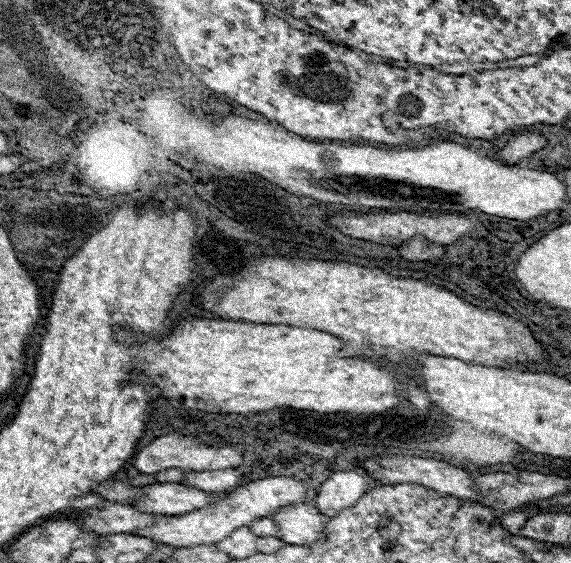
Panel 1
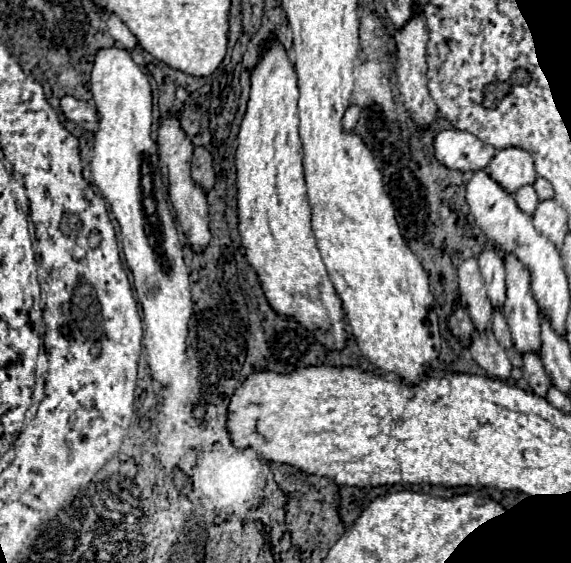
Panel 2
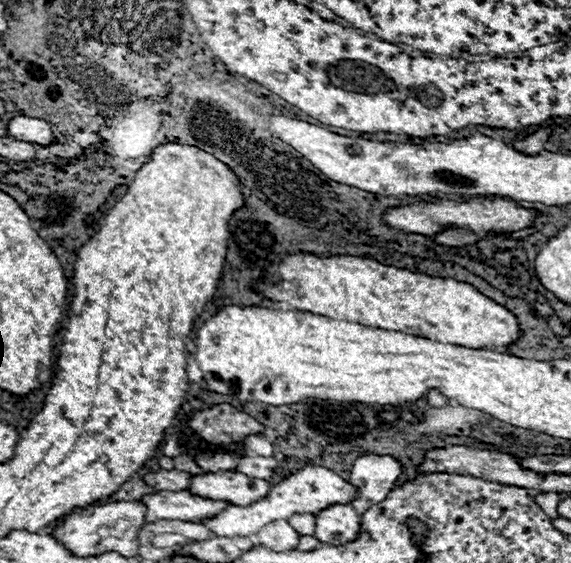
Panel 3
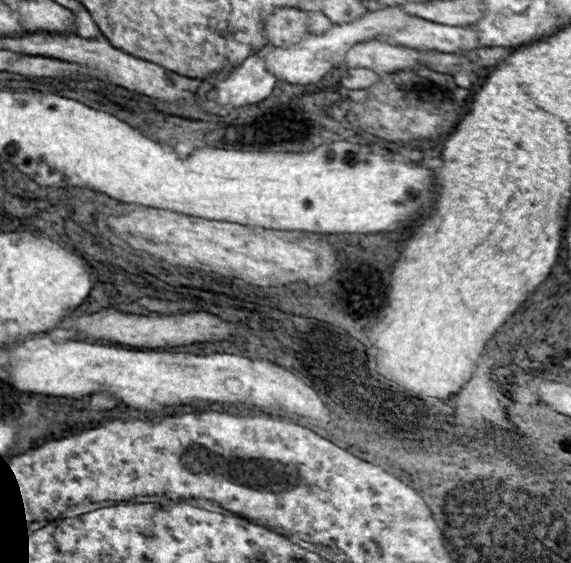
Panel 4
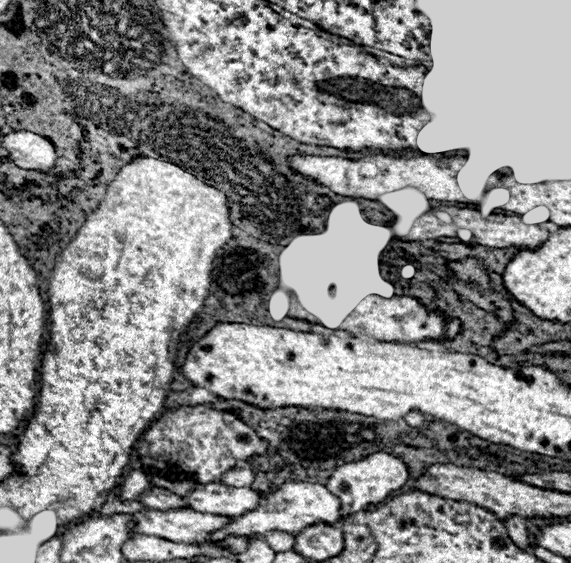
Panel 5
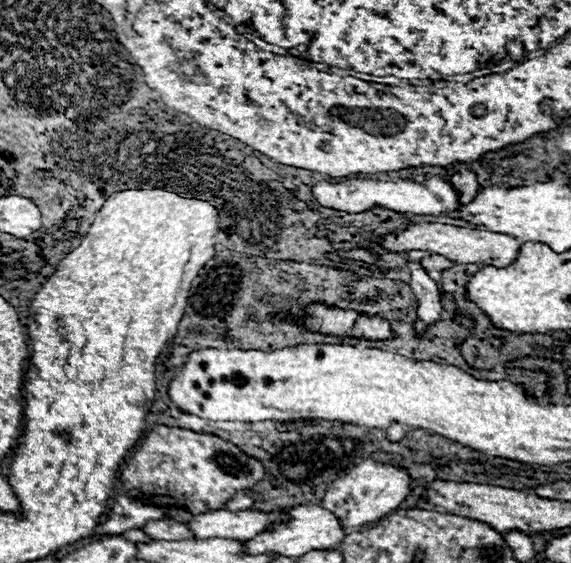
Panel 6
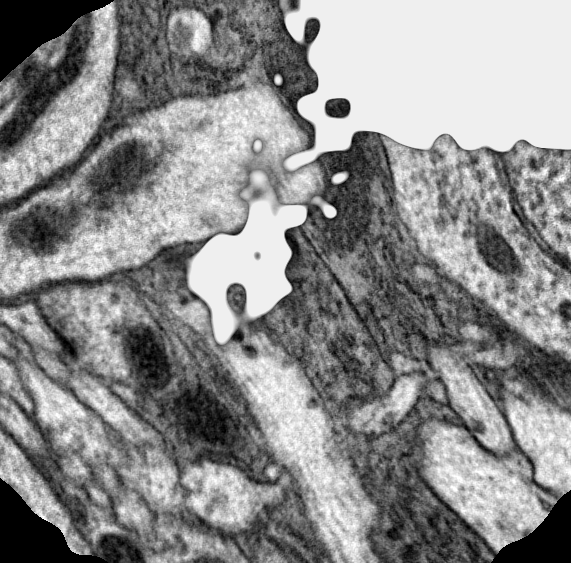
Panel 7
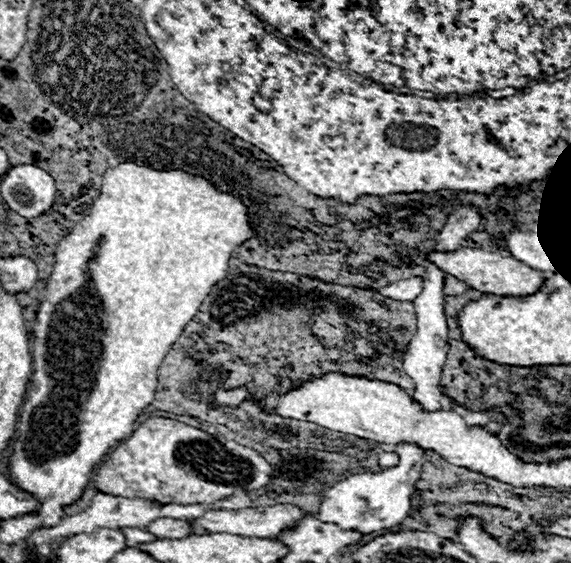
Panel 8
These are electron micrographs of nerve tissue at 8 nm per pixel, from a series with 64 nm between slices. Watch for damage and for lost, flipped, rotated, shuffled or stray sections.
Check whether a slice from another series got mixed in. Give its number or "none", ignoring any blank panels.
none

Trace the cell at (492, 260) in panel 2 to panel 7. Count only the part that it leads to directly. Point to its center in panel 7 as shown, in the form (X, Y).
(125, 393)

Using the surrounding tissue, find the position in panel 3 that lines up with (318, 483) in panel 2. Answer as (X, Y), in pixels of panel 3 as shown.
(96, 221)

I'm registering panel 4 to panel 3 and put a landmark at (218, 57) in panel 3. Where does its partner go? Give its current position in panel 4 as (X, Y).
(406, 483)

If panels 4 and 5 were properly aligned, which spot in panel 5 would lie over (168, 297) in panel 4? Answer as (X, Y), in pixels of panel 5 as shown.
(433, 257)

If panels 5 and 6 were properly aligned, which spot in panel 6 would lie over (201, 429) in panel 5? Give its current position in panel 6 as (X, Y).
(186, 456)

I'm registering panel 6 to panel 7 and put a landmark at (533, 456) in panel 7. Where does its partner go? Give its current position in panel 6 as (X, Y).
(541, 238)

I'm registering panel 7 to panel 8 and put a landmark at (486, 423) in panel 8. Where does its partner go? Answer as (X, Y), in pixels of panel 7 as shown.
(363, 505)

